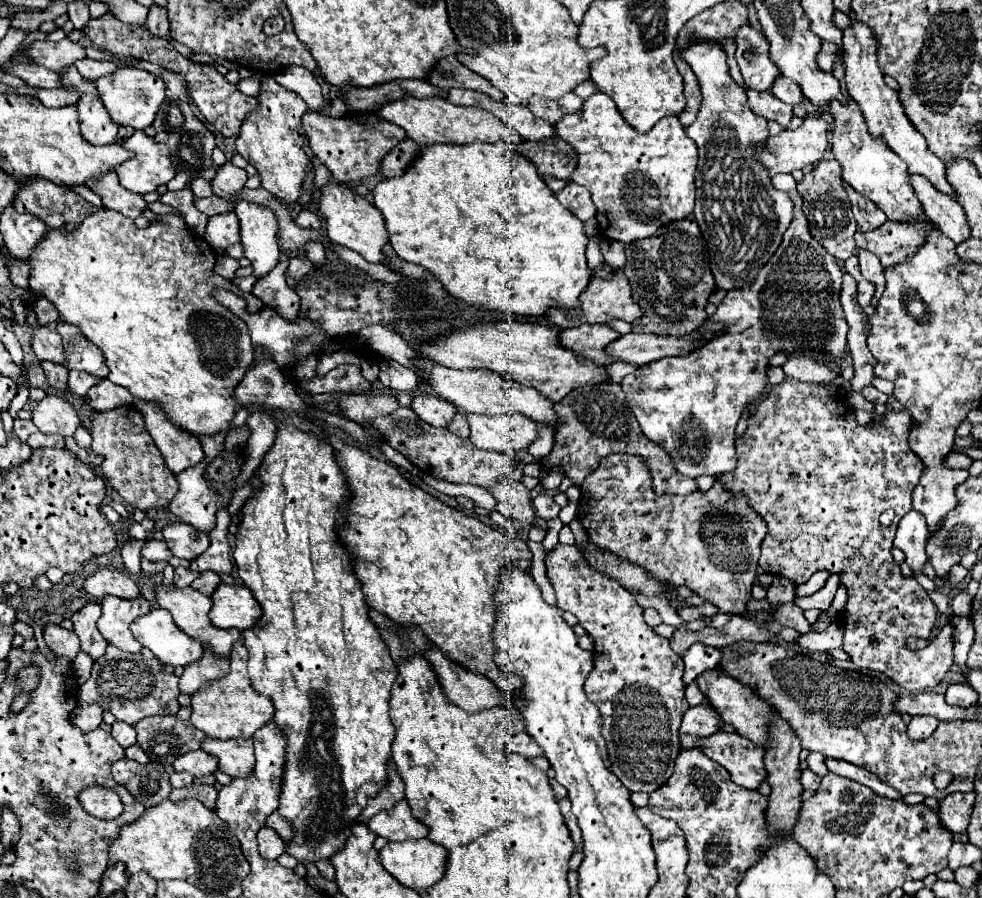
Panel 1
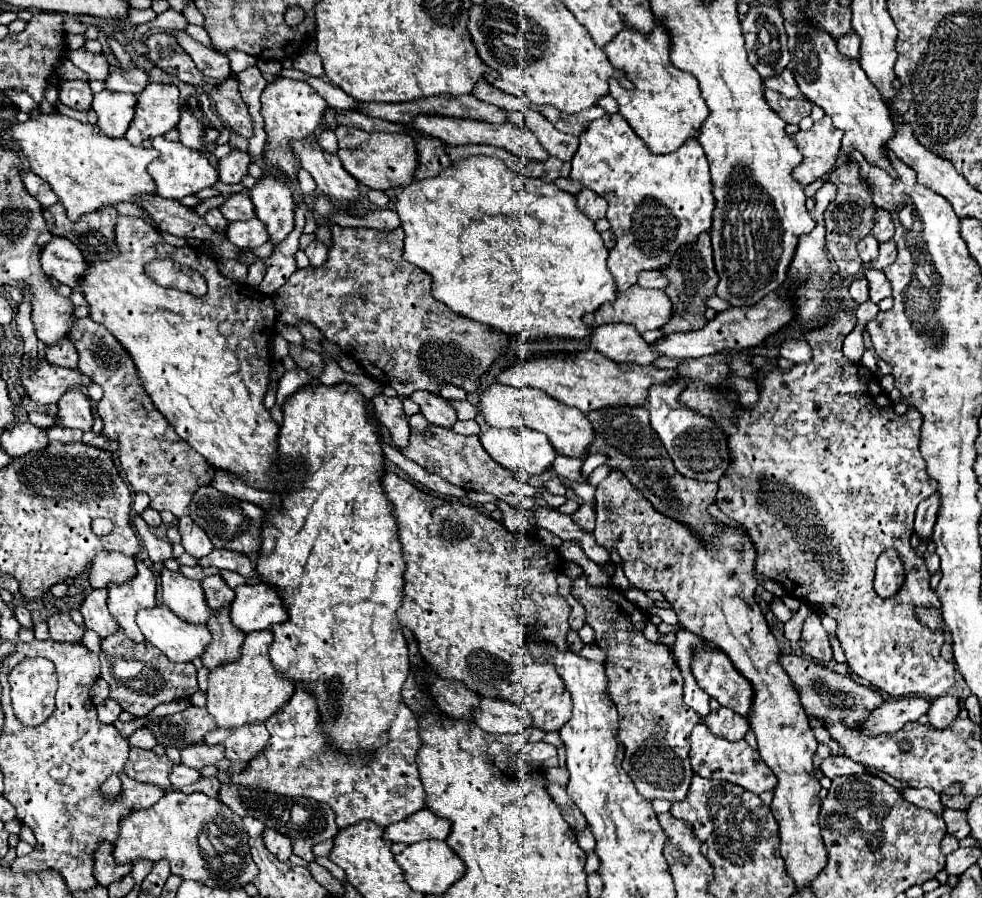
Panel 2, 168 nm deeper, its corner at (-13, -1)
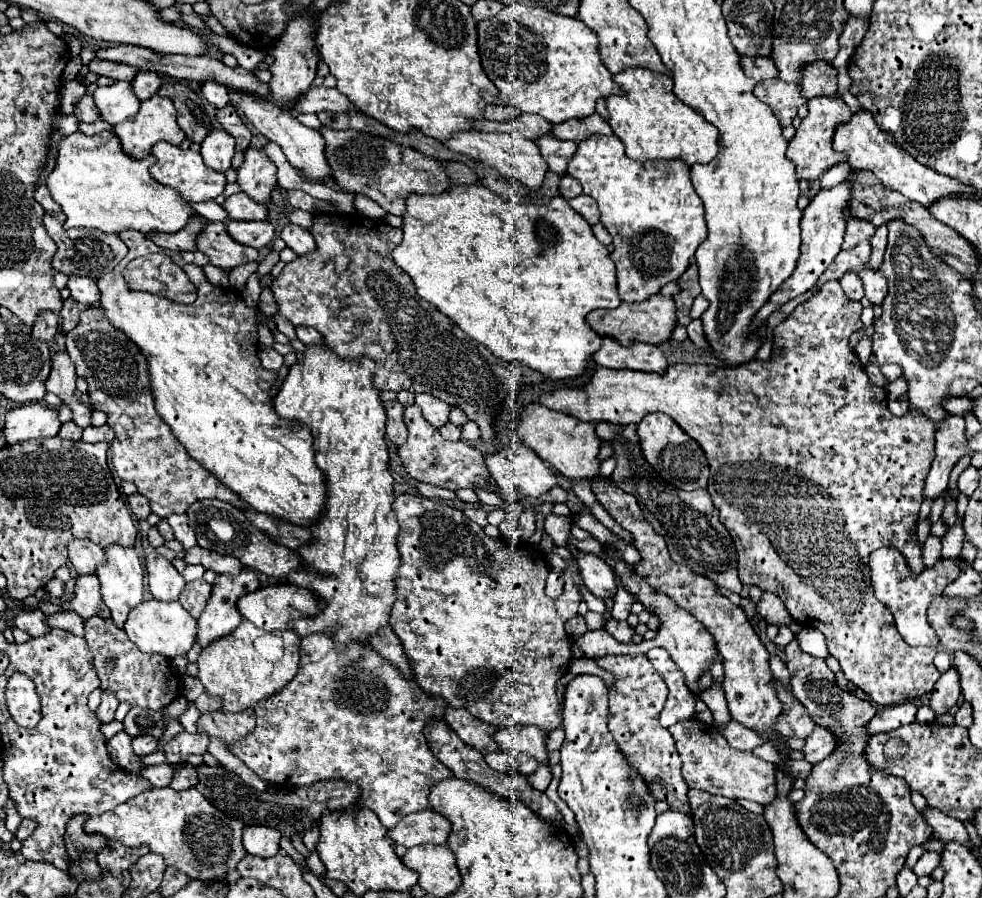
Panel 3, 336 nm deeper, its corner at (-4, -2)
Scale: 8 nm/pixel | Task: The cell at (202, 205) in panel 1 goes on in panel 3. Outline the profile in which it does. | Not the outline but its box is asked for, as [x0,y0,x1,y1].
[222,193,268,221]

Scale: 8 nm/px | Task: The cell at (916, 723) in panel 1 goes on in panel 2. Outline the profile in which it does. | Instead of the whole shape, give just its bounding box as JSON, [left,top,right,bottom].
[927,692,959,728]

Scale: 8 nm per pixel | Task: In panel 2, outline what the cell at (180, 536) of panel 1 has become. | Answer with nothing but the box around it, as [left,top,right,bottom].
[177,516,213,558]

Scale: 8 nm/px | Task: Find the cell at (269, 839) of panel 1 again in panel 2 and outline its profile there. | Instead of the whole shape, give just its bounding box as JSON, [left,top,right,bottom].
[263,828,293,860]

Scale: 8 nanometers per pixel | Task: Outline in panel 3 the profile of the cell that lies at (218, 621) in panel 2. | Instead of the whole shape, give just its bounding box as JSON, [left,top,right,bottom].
[198,569,258,647]

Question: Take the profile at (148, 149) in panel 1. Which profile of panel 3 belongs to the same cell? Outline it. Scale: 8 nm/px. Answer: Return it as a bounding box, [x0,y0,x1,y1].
[150,141,226,201]

